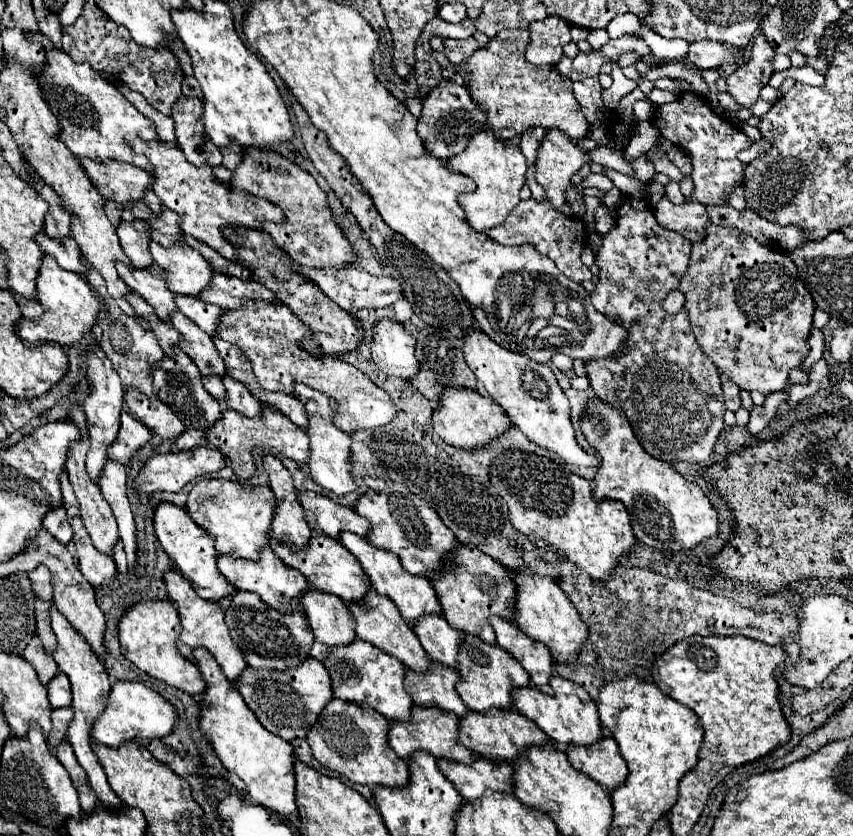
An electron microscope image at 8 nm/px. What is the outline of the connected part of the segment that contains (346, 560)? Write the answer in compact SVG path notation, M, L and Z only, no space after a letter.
M313 532L311 534L311 540L305 548L301 550L291 550L289 546L281 544L279 540L273 540L269 542L269 546L273 548L273 552L291 568L299 570L303 576L307 576L307 582L311 588L317 588L321 592L329 592L329 594L335 594L339 596L341 600L345 602L355 602L355 600L363 600L363 596L369 592L371 588L371 582L367 578L367 574L361 570L359 566L359 560L349 552L345 550L337 540L329 538L329 536L323 536L321 532Z

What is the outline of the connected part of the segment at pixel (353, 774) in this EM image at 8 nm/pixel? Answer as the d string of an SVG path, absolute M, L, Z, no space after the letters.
M331 700L325 706L325 712L313 724L307 742L311 746L313 756L329 770L339 776L345 776L351 782L365 786L405 786L409 782L407 762L401 760L387 744L389 720L375 712L369 706L349 704L345 700Z

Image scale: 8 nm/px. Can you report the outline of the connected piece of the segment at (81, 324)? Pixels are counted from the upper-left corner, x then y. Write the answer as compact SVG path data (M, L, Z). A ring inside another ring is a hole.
M49 254L45 256L37 272L37 302L43 308L41 318L37 320L21 318L17 322L19 338L23 340L25 346L31 346L31 348L37 348L47 342L57 342L61 346L71 346L79 342L85 334L91 332L91 328L97 322L97 312L103 306L101 298L95 294L95 290L87 284L83 276L63 270Z

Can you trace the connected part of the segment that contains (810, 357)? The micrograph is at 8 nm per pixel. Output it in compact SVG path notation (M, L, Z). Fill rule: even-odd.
M813 328L813 332L809 334L809 354L803 360L805 370L811 370L811 366L823 356L825 350L825 340L823 340L823 332L819 328Z

